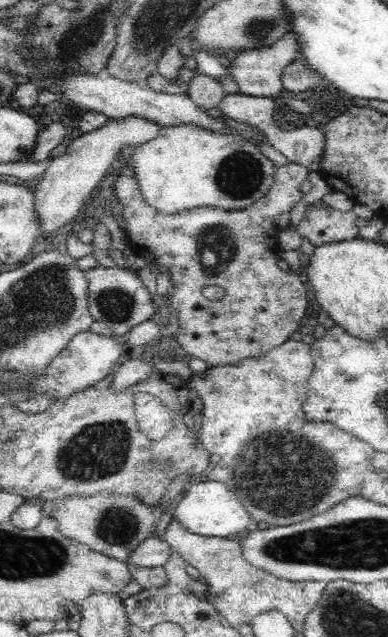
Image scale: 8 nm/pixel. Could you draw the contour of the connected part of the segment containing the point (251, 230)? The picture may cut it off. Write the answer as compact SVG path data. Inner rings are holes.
M288 163L283 167L276 168L274 173L274 182L268 190L266 196L263 196L261 200L258 200L255 204L252 204L249 208L242 211L224 211L220 208L192 208L190 211L176 212L176 214L162 214L154 211L152 207L148 206L148 203L142 199L138 188L138 181L132 176L118 175L113 184L113 192L115 197L120 201L122 205L121 218L123 218L123 231L125 232L125 238L127 240L127 246L138 256L142 256L148 261L152 261L157 265L166 266L170 275L172 275L171 284L174 287L173 295L170 297L170 302L173 308L177 310L177 317L179 320L178 333L175 341L175 346L181 351L182 354L191 354L193 357L201 358L210 367L224 366L228 364L237 364L242 359L250 357L259 357L267 352L270 352L273 348L280 346L283 342L286 342L290 335L296 330L300 329L304 314L306 314L306 308L308 308L307 300L307 285L302 282L298 276L288 274L286 271L278 267L279 254L281 250L278 246L278 232L280 229L274 223L274 218L284 214L284 212L292 211L292 208L303 198L303 193L300 191L300 184L307 179L309 170L301 164ZM210 284L218 284L225 290L225 295L218 301L206 299L202 295L202 288L210 286Z

